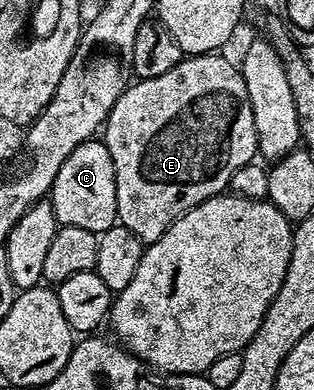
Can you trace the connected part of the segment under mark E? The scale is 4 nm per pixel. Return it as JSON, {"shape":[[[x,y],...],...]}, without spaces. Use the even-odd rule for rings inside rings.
{"shape":[[[206,54],[203,56],[189,56],[183,58],[167,74],[159,74],[159,78],[147,78],[137,80],[126,87],[125,92],[115,102],[111,114],[105,119],[103,125],[103,142],[107,146],[107,154],[111,154],[111,162],[115,170],[115,202],[117,203],[117,218],[131,234],[138,236],[142,245],[148,246],[155,243],[160,236],[172,226],[173,223],[189,208],[196,204],[202,204],[207,198],[220,196],[226,191],[225,188],[233,180],[233,175],[240,168],[245,168],[252,162],[253,156],[258,155],[257,135],[255,134],[255,118],[251,114],[251,102],[245,99],[245,83],[241,77],[241,69],[236,63],[233,64],[225,54]],[[177,92],[185,100],[177,100]]]}

